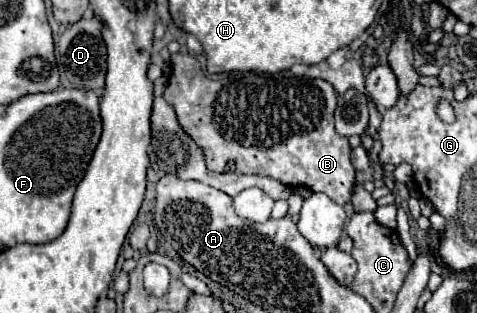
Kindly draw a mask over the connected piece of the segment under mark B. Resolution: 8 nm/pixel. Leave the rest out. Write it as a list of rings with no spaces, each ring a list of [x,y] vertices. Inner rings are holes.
[[[189,53],[171,55],[173,75],[163,93],[163,99],[175,109],[177,121],[183,131],[205,153],[209,171],[215,173],[241,173],[241,175],[267,175],[287,187],[307,187],[329,195],[335,203],[345,205],[351,201],[355,187],[355,169],[351,165],[351,147],[345,137],[337,135],[333,127],[333,111],[337,107],[337,93],[333,85],[323,79],[299,79],[263,73],[229,73],[225,79],[207,79]]]

